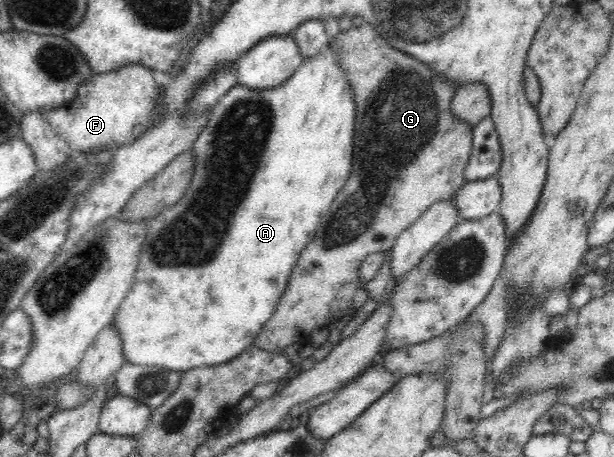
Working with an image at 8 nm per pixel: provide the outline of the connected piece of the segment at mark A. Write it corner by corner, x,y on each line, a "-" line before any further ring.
331,38
327,40
327,46
323,50
319,50
317,54
309,58
303,58
299,68
283,84
275,88
253,90
237,82
221,97
221,100
210,110
205,128
199,132
199,136
195,138
191,146
194,163
189,186
185,188
179,202
147,221
145,240
141,242
139,256
137,256
133,286
113,312
110,324
119,333
125,361
135,366
153,366
171,372
185,373
193,368
213,367
234,360
252,344
255,334
269,320
281,294
285,292
291,270
311,234
317,228
321,216
330,207
336,194
343,188
351,174
355,117
353,89
350,87
345,71
340,67
338,52

